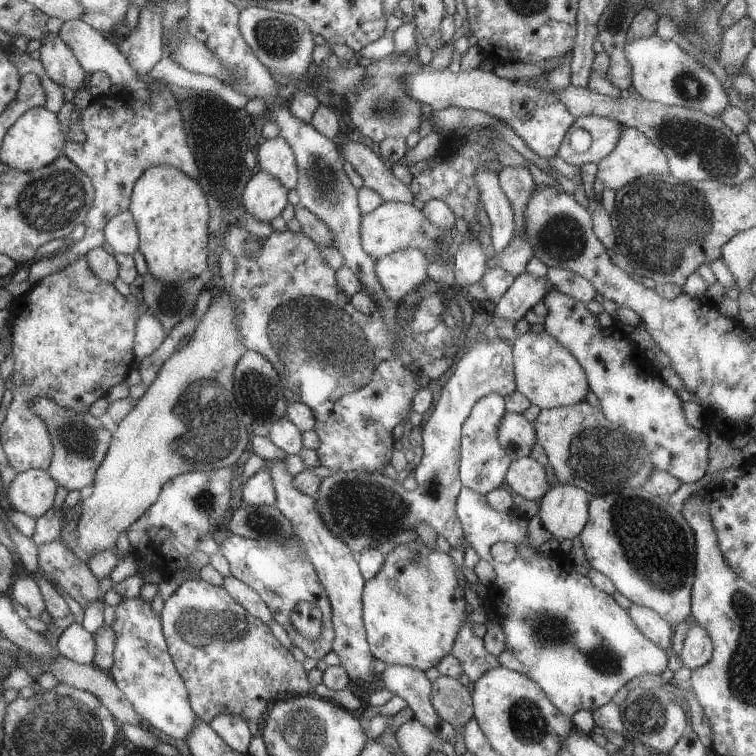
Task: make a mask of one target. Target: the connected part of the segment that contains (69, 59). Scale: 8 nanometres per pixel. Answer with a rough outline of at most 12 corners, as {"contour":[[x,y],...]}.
{"contour":[[56,33],[41,38],[41,62],[63,88],[84,88],[87,75]]}

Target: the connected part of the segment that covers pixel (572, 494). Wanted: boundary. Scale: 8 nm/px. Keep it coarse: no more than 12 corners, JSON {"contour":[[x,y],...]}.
{"contour":[[554,485],[538,516],[558,541],[576,538],[592,497],[576,485]]}

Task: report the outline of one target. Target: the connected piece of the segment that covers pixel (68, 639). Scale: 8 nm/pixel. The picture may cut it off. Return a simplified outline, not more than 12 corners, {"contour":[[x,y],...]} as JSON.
{"contour":[[77,623],[64,629],[55,647],[81,665],[93,664],[94,634]]}

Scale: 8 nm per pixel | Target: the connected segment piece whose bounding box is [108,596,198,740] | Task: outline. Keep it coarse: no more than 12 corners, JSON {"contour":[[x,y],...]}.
{"contour":[[115,606],[113,681],[143,726],[185,740],[198,716],[161,616]]}

